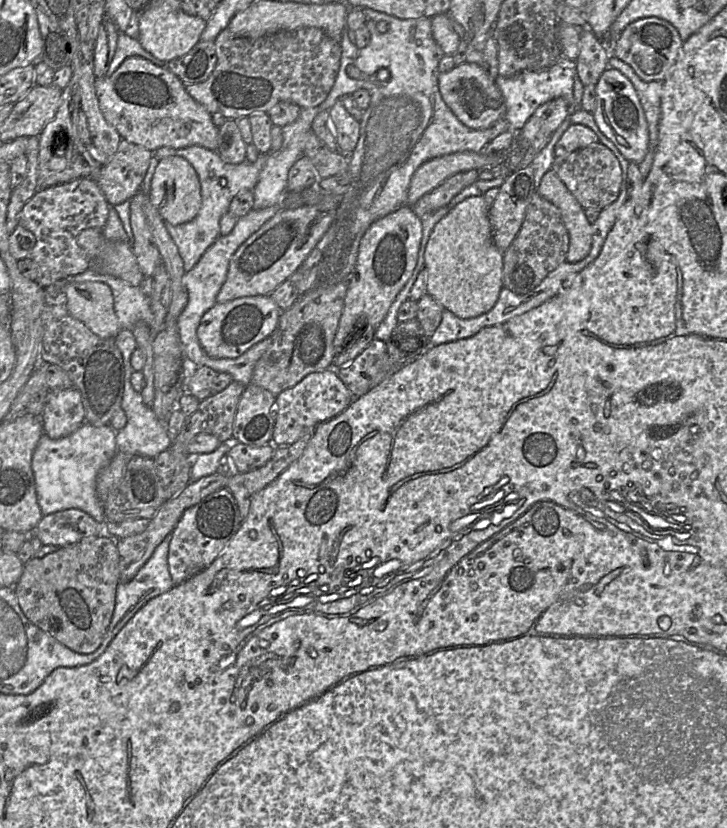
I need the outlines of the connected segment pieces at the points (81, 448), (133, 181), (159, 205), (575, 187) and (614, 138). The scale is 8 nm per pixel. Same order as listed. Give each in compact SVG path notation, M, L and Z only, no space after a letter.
M82 424L72 434L51 439L42 434L32 458L38 504L43 516L69 508L80 509L103 525L106 517L103 502L96 492L96 478L117 453L116 431L110 425Z
M122 139L116 153L102 166L96 183L111 206L131 200L141 189L154 153Z
M174 155L160 160L151 181L148 197L165 223L180 225L191 221L201 208L200 181L195 169L180 156Z
M601 142L577 149L566 157L555 157L551 170L584 208L604 209L618 197L621 187L621 167L618 159Z
M608 67L599 77L596 87L596 106L592 113L600 131L610 139L629 162L637 165L649 148L649 131L643 108L637 93L627 77Z

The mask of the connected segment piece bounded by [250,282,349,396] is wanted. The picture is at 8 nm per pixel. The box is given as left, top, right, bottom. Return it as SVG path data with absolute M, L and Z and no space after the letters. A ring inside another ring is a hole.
M349 282L316 288L299 296L294 304L282 311L271 344L255 364L251 383L268 390L274 396L290 389L307 375L331 370L336 356L334 338L344 308Z

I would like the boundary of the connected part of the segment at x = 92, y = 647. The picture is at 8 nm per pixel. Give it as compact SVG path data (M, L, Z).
M101 533L84 538L76 544L60 547L56 551L49 553L42 558L33 557L24 564L22 575L14 586L18 604L26 618L35 626L48 633L59 643L74 652L80 654L90 654L94 652L100 646L110 624L115 606L116 590L119 584L119 554L116 546L116 539L119 538L113 538L106 533Z

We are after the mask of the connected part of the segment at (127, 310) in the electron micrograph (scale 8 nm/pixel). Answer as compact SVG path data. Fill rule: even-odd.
M90 267L84 273L56 282L46 289L48 295L57 295L64 292L65 284L70 282L101 282L111 289L114 299L114 311L122 329L131 330L139 321L149 326L153 321L150 308L150 296L146 296L139 287L134 287L122 279L101 272Z

